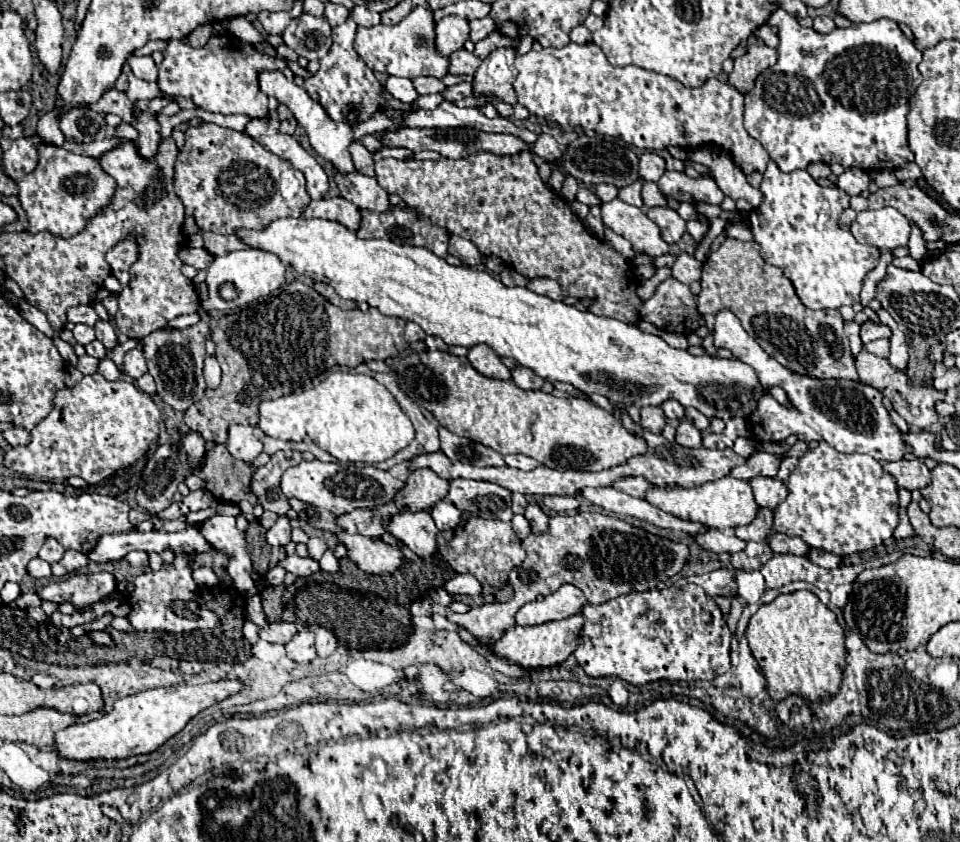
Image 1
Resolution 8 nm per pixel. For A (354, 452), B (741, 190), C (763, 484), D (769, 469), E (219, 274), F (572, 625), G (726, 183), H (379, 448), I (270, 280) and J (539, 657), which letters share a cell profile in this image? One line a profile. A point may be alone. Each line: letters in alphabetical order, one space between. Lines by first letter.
A H
B G
C
D
E I
F J

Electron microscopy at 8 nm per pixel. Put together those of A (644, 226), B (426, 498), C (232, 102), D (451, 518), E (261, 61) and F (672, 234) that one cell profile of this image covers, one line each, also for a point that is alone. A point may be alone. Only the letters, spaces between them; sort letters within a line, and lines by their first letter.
A
B
C E
D
F

